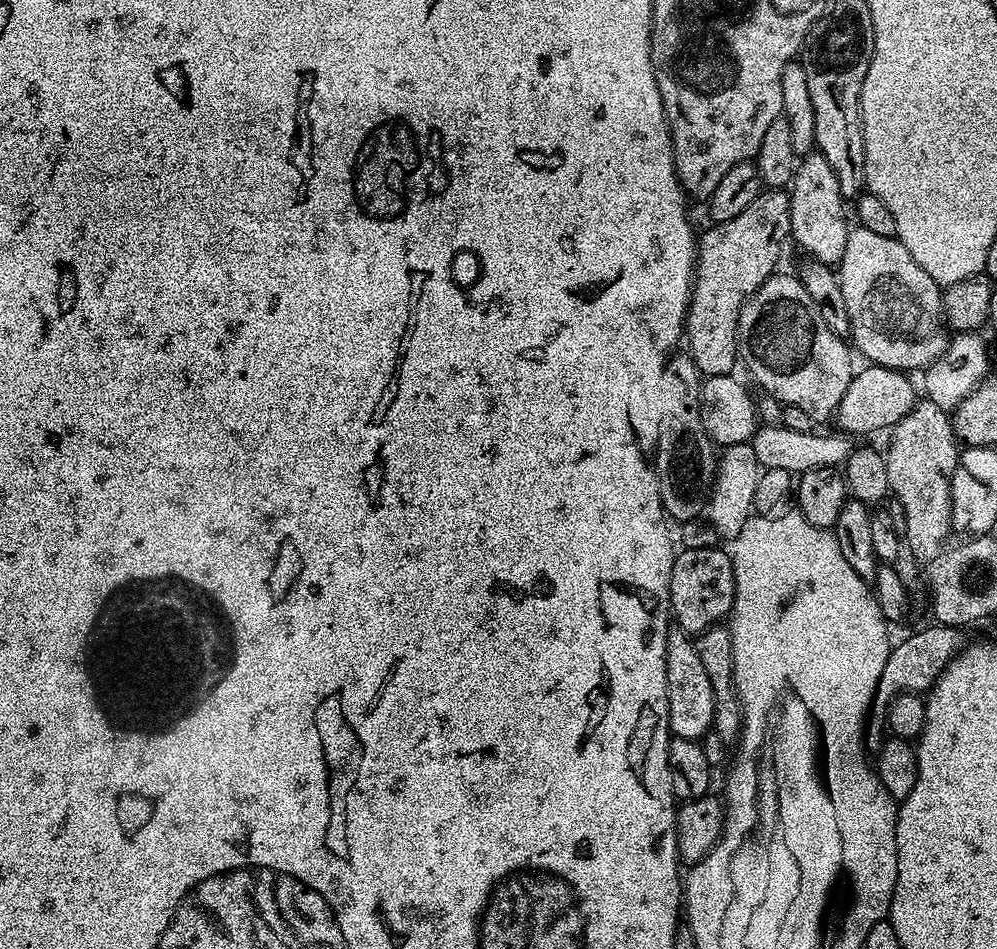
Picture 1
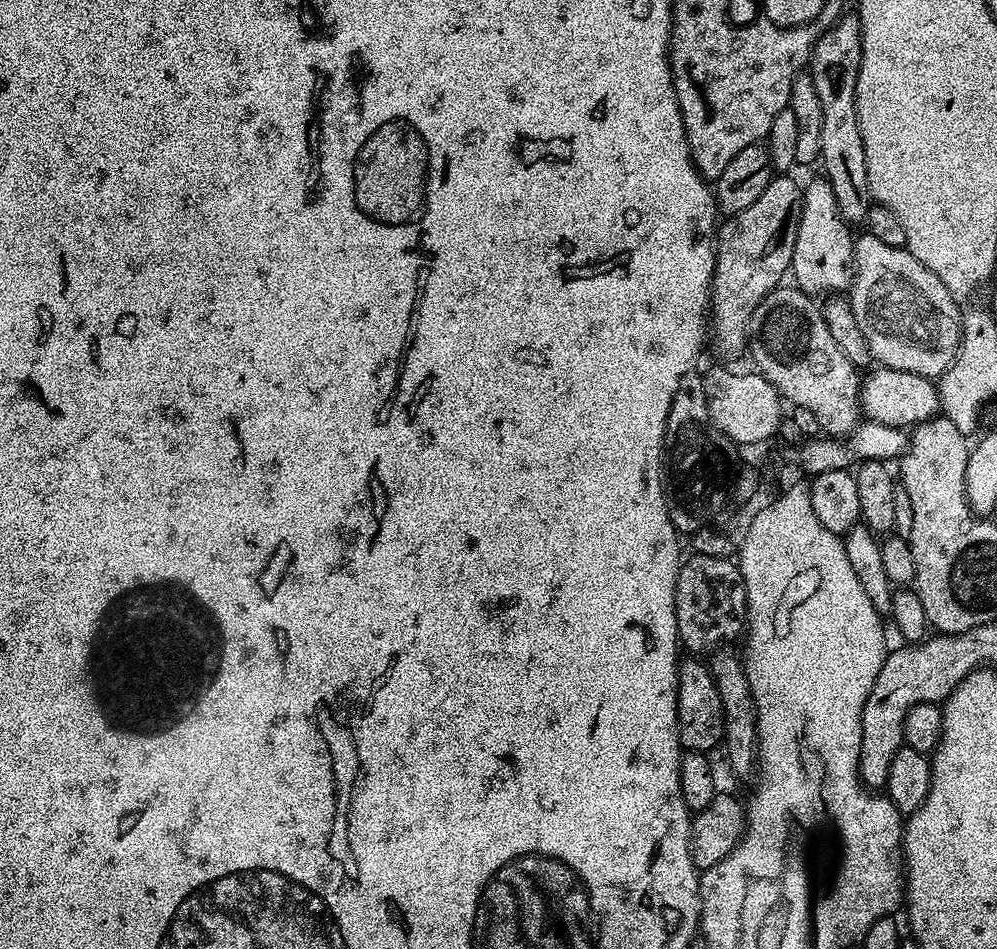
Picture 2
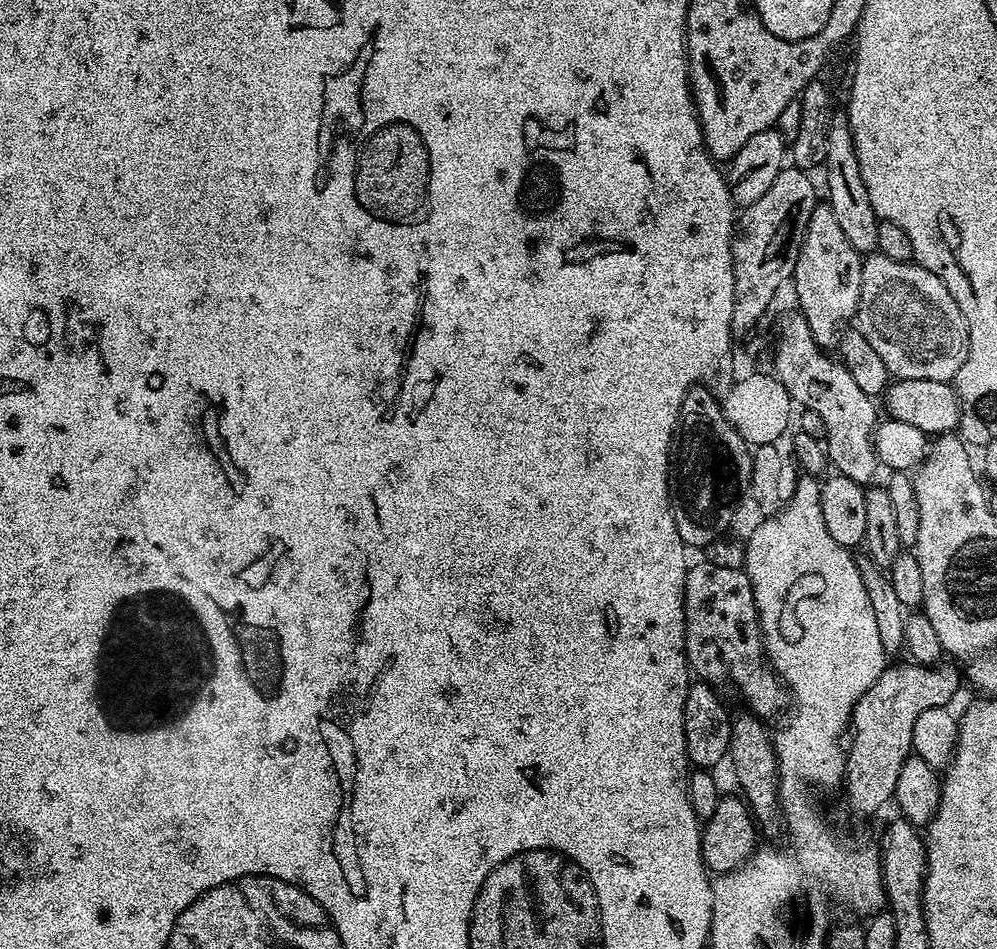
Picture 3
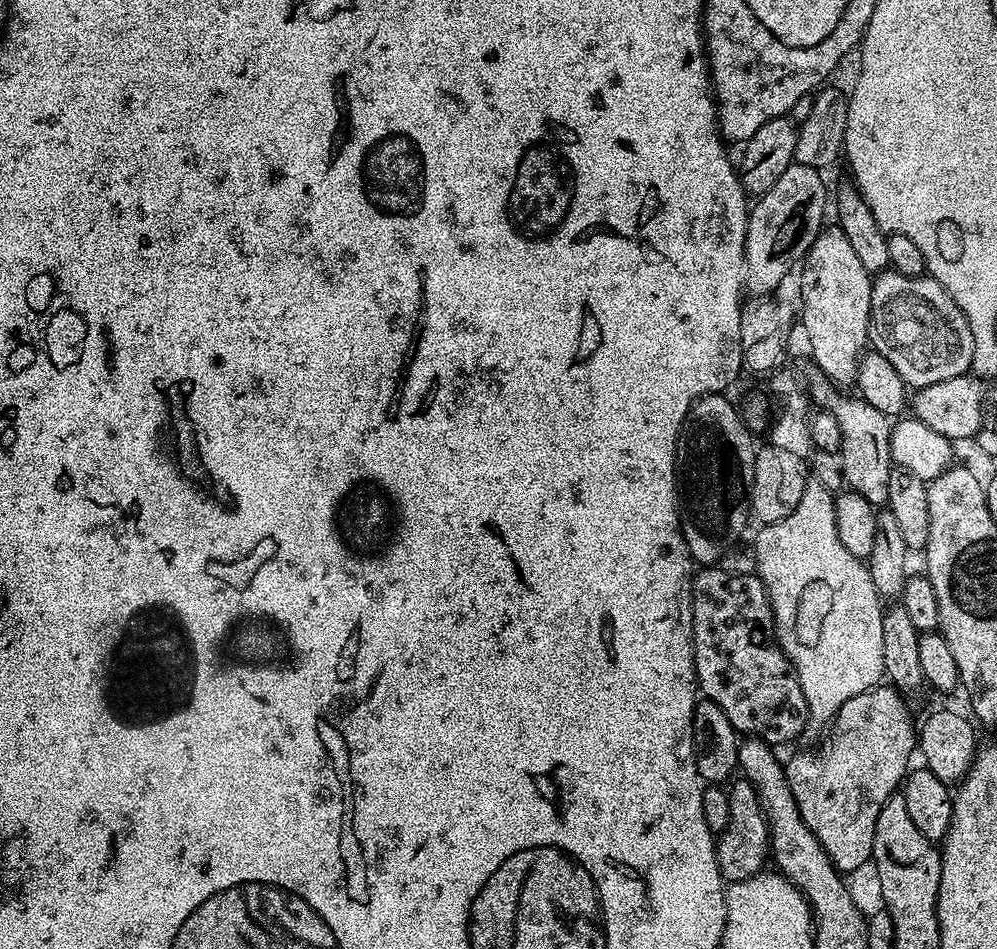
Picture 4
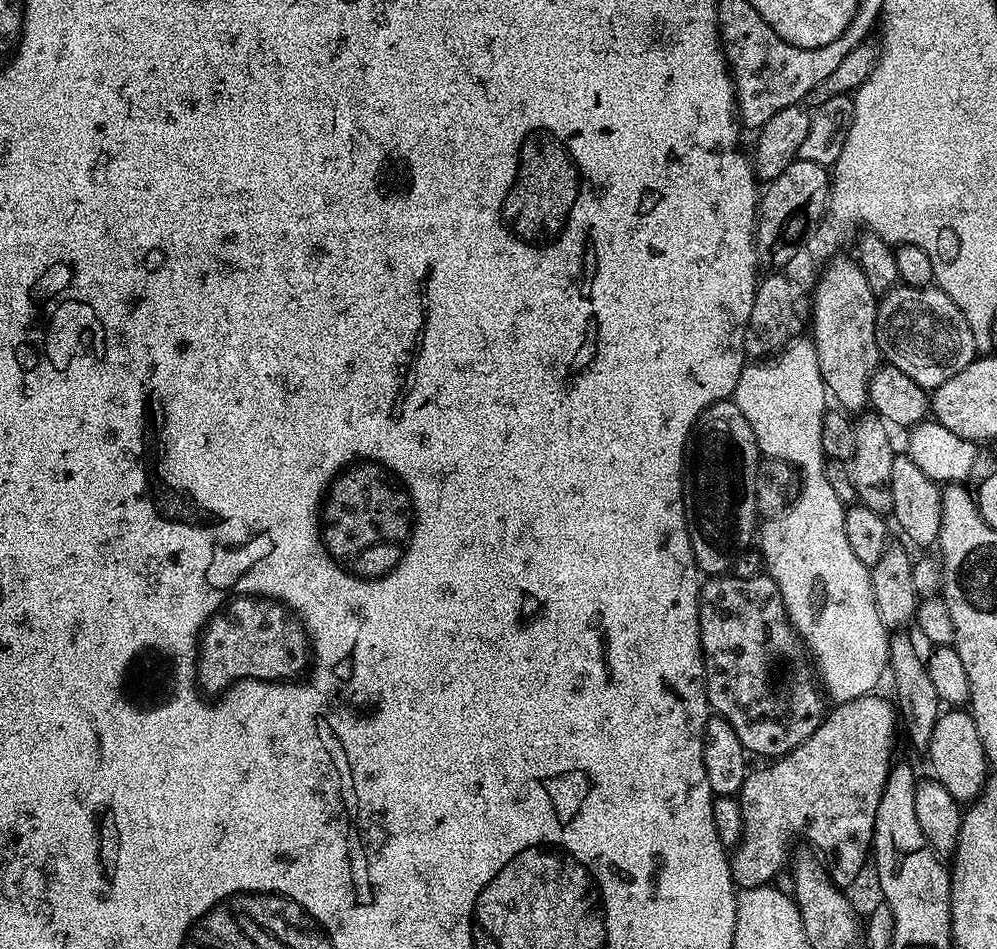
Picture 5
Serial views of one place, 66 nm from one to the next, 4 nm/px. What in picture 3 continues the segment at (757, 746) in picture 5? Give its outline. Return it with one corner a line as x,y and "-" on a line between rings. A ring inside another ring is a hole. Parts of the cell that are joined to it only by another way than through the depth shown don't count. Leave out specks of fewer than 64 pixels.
705,562
693,563
689,567
684,583
684,653
688,659
689,669
695,675
697,672
700,675
697,677
703,683
713,686
733,684
737,694
744,699
743,707
760,720
771,722
775,716
783,717
789,711
790,689
768,663
764,637
760,634
760,615
754,602
754,590
743,567
731,569

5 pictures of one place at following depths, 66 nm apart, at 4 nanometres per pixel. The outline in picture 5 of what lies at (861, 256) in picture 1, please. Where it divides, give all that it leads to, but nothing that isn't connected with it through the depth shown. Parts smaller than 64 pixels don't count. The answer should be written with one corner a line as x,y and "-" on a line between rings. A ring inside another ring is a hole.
897,286
883,293
876,306
876,337
881,357
926,390
954,378
978,355
964,312
939,286

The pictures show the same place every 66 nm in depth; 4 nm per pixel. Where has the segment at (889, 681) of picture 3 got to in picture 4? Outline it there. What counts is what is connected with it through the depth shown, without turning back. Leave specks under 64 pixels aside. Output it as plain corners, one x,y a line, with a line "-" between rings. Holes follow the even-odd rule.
877,686
862,694
854,694
854,698
845,702
835,720
831,721
827,729
828,737
813,752
800,752
783,765
800,817
818,838
832,865
841,874
856,872
864,863
867,865
871,861
878,814
888,799
897,795
913,763
912,752
914,756
918,748
918,724
916,720
912,721
912,712
907,704
909,701
896,688
884,687

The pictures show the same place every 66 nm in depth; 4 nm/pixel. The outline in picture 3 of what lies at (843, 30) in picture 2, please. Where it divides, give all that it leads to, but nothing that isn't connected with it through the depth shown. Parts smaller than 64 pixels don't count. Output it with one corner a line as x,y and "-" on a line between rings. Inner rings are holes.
844,114
833,115
830,134
826,134
826,158
822,165
824,180
828,183
826,203
839,222
842,234
846,234
850,246
861,254
872,254
877,251
878,226
874,206
870,206
870,194
866,194
866,182
862,182
862,166
858,166
858,154
854,150
854,138

